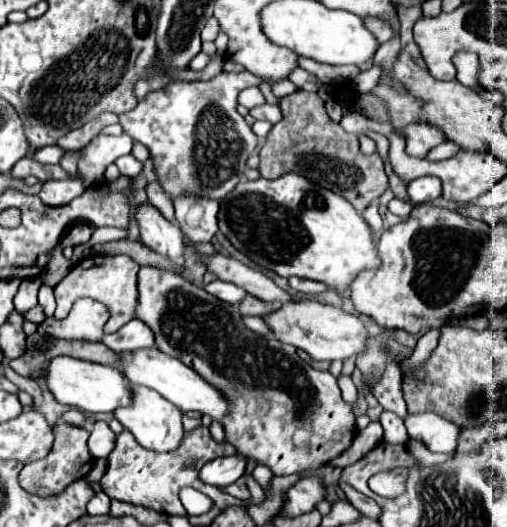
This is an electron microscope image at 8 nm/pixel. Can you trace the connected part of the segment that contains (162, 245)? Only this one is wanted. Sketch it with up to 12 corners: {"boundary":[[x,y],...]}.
{"boundary":[[154,205],[134,215],[140,241],[168,259],[184,255],[180,227]]}

